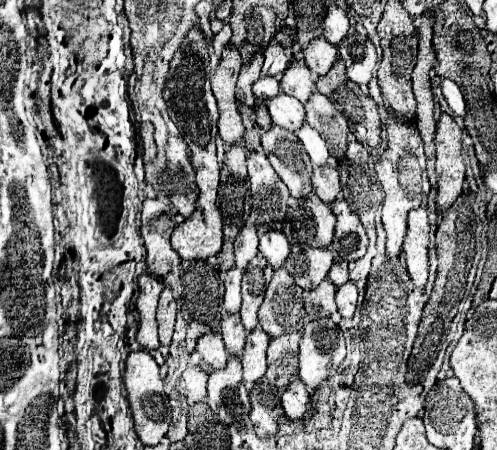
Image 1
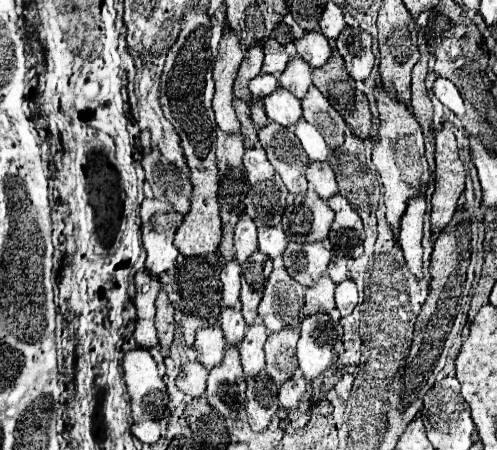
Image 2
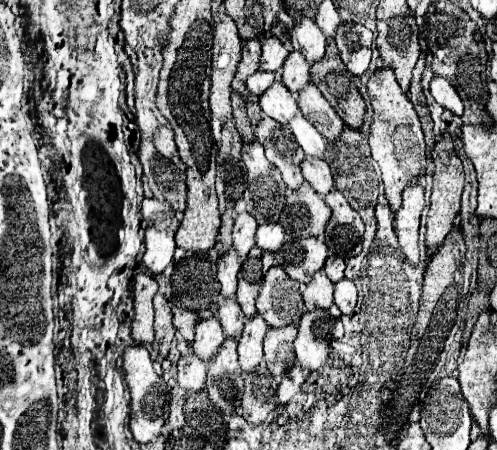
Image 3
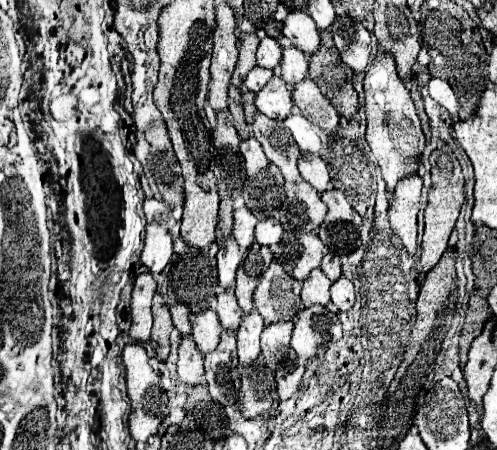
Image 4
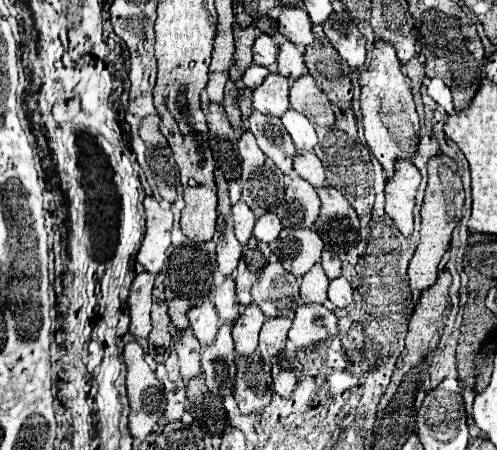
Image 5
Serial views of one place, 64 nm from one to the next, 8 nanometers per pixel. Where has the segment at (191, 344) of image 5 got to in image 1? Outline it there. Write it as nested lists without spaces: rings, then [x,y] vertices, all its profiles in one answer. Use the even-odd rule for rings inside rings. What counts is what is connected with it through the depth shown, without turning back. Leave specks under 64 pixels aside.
[[[186,368],[180,380],[176,382],[176,390],[186,396],[190,402],[204,402],[206,400],[206,380],[208,374],[200,368]]]

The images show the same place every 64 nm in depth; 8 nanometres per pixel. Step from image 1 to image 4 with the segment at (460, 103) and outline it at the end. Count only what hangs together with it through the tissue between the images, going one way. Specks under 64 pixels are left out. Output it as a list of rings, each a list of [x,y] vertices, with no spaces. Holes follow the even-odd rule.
[[[432,78],[432,80],[428,82],[428,92],[430,92],[430,96],[432,96],[442,108],[446,108],[446,110],[450,112],[450,116],[456,116],[456,114],[460,112],[460,102],[458,102],[454,90],[450,88],[450,84],[448,84],[446,80],[442,80],[442,78]]]

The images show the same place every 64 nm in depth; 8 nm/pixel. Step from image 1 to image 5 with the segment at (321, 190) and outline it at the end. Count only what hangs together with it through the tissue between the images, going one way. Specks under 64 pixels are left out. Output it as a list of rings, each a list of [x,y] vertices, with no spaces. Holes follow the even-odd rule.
[[[298,152],[294,160],[294,170],[308,180],[314,188],[322,188],[326,182],[326,172],[320,158],[314,152]]]

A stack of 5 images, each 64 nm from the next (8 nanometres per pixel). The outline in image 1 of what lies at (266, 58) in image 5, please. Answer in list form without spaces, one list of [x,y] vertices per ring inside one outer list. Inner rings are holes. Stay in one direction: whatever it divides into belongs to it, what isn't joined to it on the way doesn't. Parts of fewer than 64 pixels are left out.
[[[270,42],[270,46],[264,50],[264,66],[262,66],[262,76],[274,76],[280,78],[284,70],[288,68],[288,56],[284,48],[278,42]]]

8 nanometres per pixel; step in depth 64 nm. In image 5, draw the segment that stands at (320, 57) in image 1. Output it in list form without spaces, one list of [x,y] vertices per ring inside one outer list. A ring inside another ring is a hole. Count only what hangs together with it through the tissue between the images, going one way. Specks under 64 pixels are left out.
[[[284,8],[278,16],[278,30],[286,36],[292,44],[306,48],[314,44],[312,20],[302,8]]]

